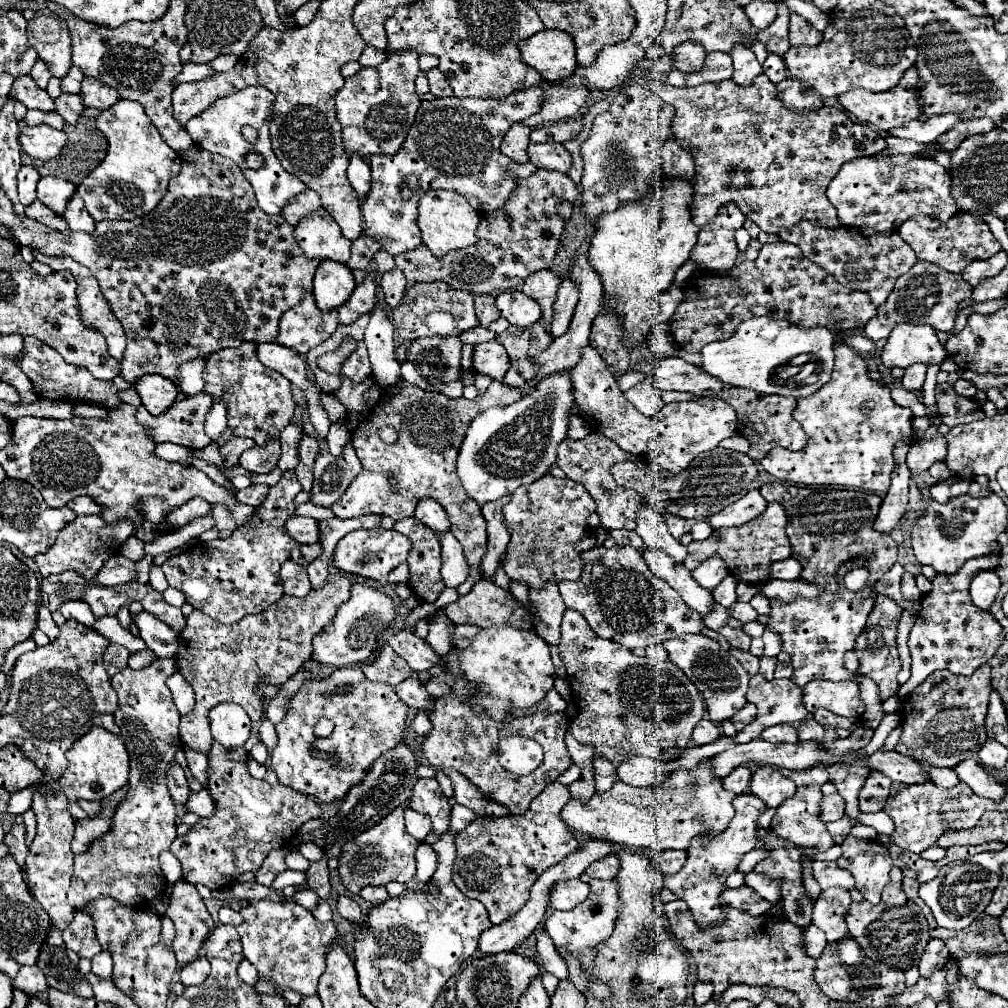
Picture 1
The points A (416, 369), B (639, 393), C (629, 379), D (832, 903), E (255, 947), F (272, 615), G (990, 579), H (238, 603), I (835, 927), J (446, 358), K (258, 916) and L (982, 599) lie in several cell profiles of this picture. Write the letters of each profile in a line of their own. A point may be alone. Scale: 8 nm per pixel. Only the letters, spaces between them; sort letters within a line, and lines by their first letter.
A J
B
C
D I
E K
F
G L
H

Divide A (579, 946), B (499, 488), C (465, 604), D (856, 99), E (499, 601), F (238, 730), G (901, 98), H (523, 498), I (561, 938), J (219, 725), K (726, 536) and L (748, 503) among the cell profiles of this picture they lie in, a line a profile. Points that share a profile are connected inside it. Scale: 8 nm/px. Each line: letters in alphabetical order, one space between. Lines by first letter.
A I
B
C E
D G
F J
H
K
L

